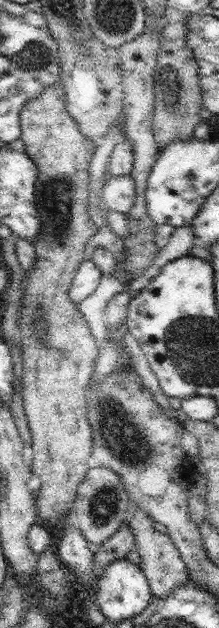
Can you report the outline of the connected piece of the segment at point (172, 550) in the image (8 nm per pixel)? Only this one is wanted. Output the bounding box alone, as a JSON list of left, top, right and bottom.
[129,506,189,598]

